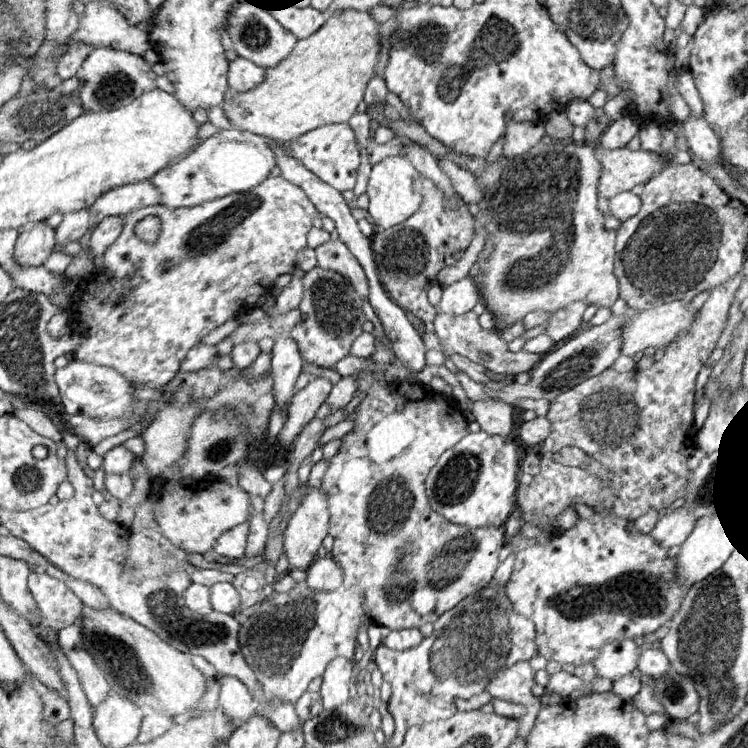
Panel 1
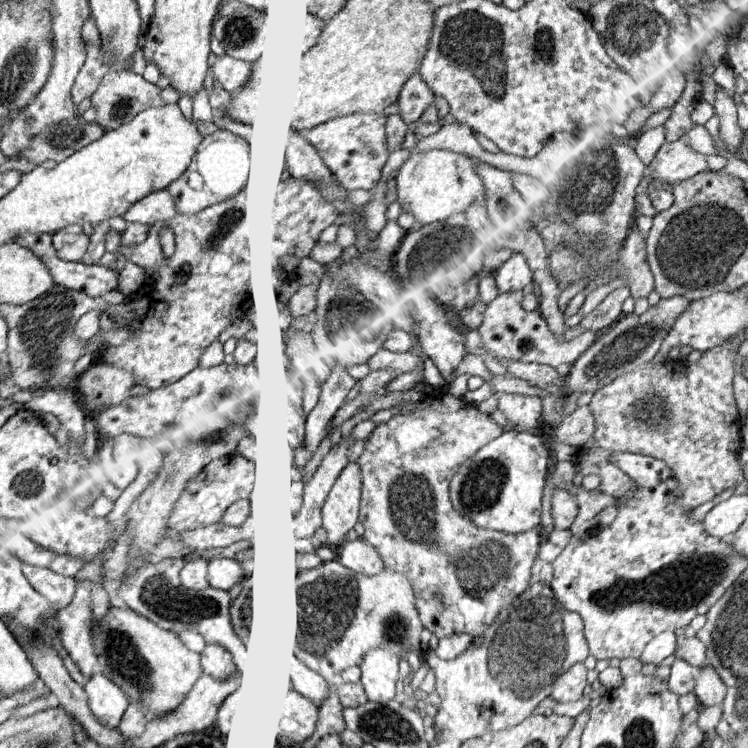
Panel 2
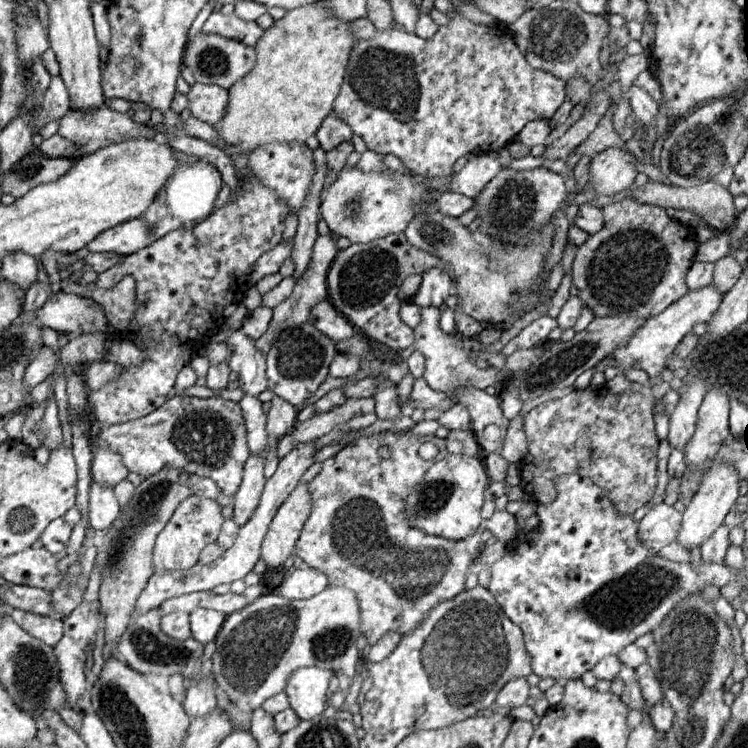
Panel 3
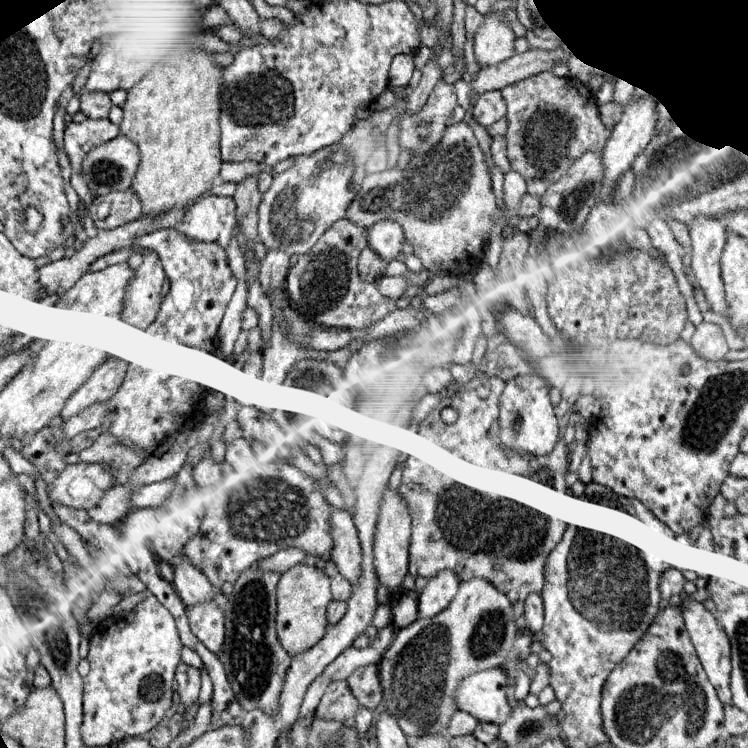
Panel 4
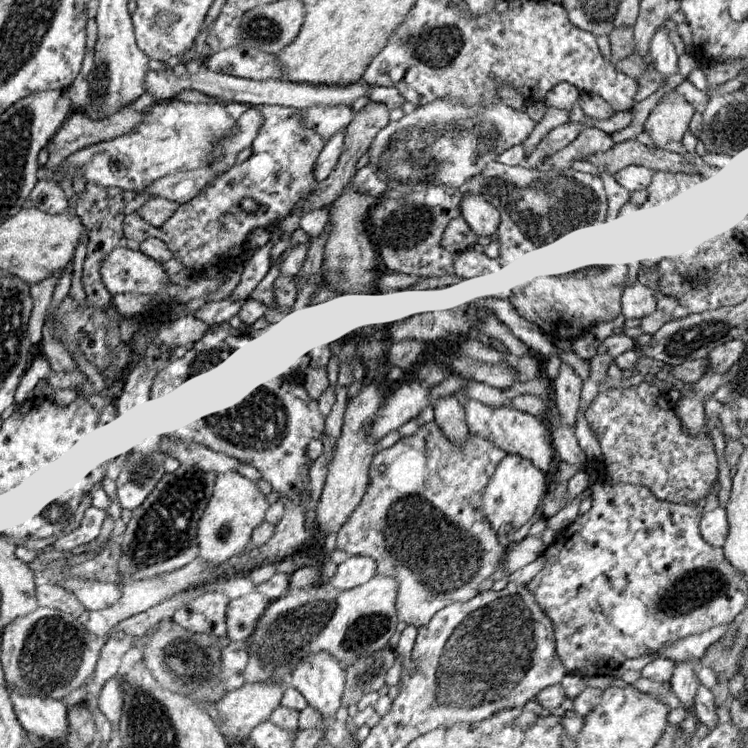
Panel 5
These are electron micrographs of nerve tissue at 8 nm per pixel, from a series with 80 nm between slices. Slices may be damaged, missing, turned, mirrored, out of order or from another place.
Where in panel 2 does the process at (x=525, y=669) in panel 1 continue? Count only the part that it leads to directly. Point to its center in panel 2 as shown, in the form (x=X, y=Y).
(x=571, y=687)

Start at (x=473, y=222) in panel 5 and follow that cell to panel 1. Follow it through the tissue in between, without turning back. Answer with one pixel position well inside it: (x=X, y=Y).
(x=458, y=299)

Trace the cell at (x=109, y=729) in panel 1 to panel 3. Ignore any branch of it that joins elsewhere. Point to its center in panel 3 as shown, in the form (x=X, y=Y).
(x=98, y=739)

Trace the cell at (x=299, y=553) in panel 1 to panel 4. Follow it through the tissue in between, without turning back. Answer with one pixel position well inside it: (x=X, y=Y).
(x=392, y=536)

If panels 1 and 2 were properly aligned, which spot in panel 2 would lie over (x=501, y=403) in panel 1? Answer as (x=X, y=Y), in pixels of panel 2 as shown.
(x=531, y=401)

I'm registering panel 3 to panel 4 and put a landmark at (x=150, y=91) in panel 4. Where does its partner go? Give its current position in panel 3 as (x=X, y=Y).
(x=306, y=21)

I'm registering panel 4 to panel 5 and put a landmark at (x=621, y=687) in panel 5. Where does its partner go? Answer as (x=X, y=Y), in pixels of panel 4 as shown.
(x=721, y=518)

